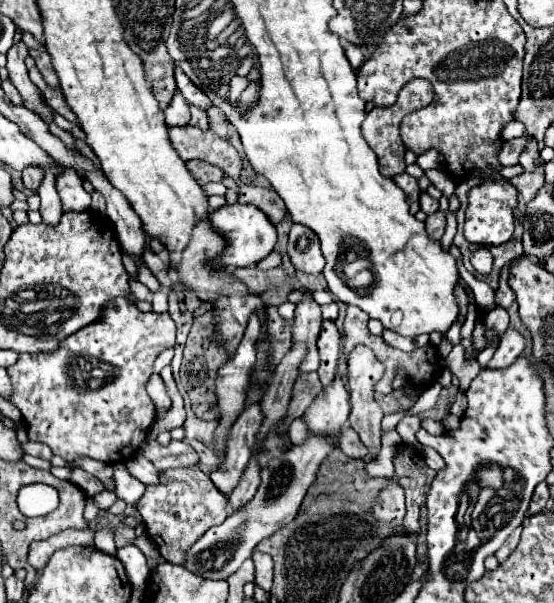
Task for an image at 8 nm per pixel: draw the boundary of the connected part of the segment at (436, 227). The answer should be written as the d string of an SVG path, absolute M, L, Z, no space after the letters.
M435 212L435 214L427 216L427 220L425 220L425 230L427 230L429 238L441 240L443 230L445 230L445 214L443 214L443 212Z

